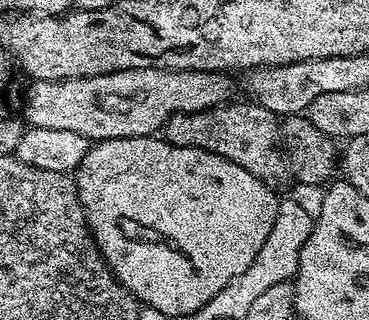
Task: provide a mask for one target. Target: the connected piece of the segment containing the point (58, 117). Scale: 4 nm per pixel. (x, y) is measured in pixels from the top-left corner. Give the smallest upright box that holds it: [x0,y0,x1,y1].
[23,69,233,143]

